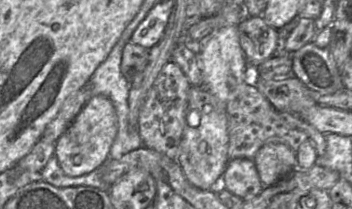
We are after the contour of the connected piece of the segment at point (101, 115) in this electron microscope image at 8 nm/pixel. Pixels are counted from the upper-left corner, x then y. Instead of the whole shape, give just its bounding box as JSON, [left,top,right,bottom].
[54,95,118,177]

